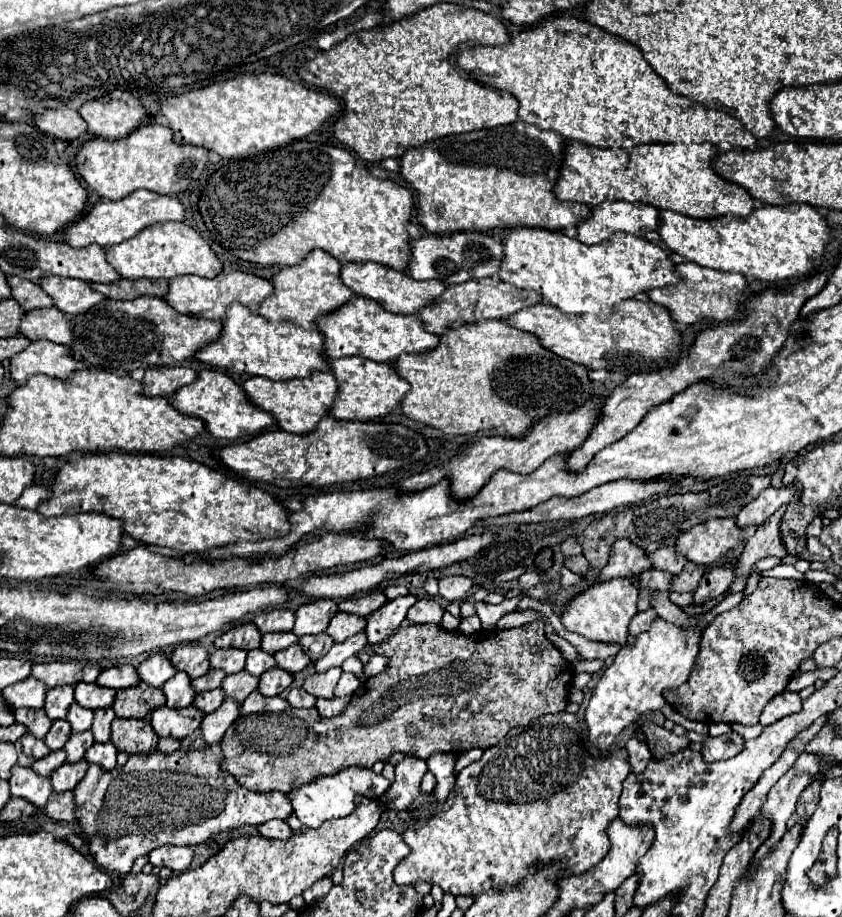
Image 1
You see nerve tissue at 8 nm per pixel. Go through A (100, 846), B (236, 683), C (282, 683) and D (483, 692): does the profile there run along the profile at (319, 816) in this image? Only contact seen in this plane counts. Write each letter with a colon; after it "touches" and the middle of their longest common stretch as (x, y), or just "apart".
A: touches (290, 802)
B: apart
C: apart
D: touches (327, 775)

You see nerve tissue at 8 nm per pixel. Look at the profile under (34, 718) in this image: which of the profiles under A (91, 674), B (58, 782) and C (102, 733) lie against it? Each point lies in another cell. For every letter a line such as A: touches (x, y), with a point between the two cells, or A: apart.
A: apart
B: apart
C: apart

